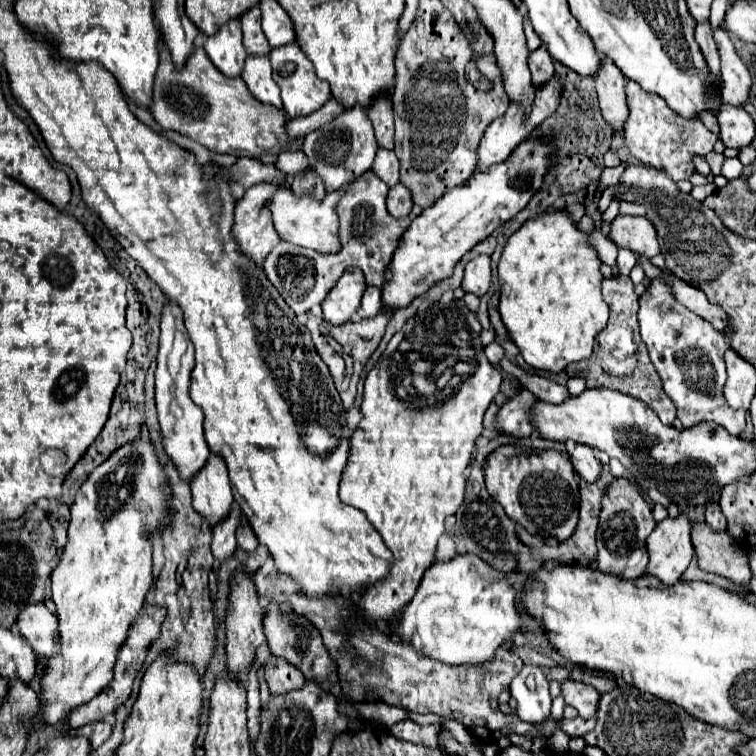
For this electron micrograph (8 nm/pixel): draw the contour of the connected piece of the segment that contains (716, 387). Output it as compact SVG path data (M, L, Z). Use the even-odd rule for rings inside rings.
M663 279L651 281L649 289L641 295L639 325L649 357L663 381L663 389L677 405L677 417L681 423L691 427L701 421L717 421L731 435L741 435L747 411L729 407L723 397L723 385L727 379L723 363L723 353L727 351L725 335L677 303Z

